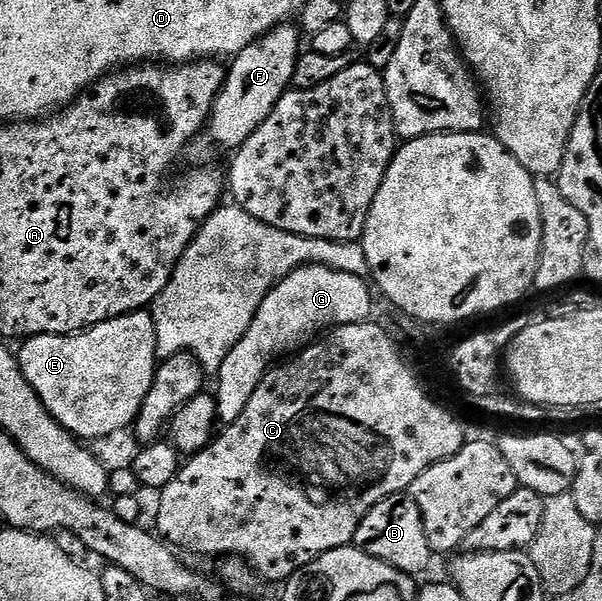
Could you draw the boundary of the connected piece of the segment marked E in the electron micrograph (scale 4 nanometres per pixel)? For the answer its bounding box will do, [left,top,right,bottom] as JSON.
[16,309,159,440]

